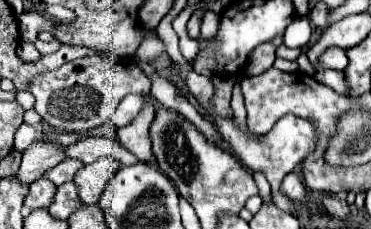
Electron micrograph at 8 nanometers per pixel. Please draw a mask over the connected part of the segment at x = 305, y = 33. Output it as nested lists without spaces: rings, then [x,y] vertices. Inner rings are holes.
[[[300,16],[300,18],[296,18],[288,26],[288,30],[284,34],[284,44],[288,48],[302,48],[302,46],[308,44],[308,40],[310,40],[310,24],[308,24],[308,18],[306,16]]]

